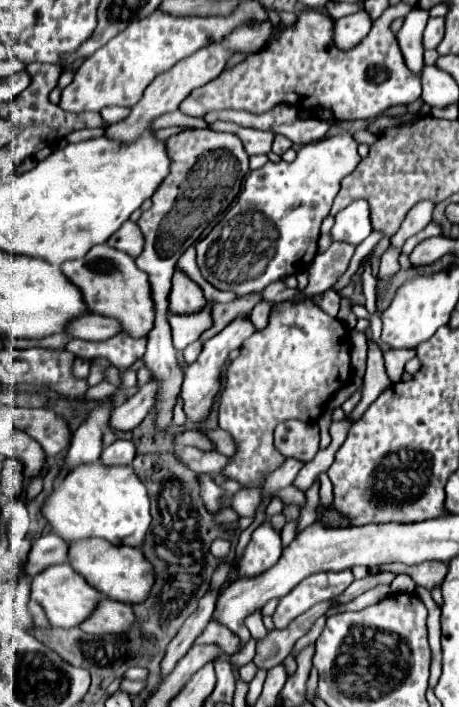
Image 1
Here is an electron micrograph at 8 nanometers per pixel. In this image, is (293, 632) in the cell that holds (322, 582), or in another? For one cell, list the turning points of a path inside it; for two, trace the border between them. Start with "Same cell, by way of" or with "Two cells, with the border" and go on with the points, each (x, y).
Two cells, with the border (276, 629), (283, 630), (287, 628), (298, 616), (307, 612), (316, 604), (334, 601)

